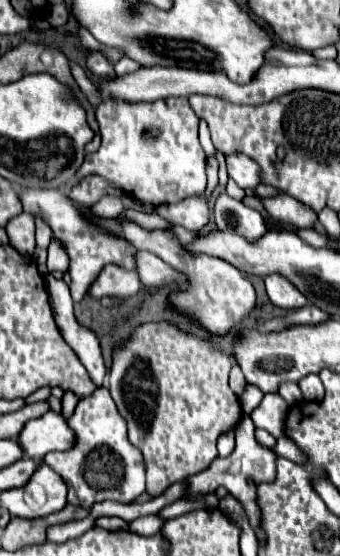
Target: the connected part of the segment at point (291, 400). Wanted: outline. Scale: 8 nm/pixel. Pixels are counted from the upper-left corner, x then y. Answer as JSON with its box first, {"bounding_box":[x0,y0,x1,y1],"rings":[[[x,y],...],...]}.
{"bounding_box":[280,382,302,406],"rings":[[[286,382],[286,384],[280,386],[280,396],[286,400],[288,406],[292,406],[292,404],[296,404],[296,402],[302,400],[302,392],[300,392],[298,384],[290,384],[290,382]]]}

